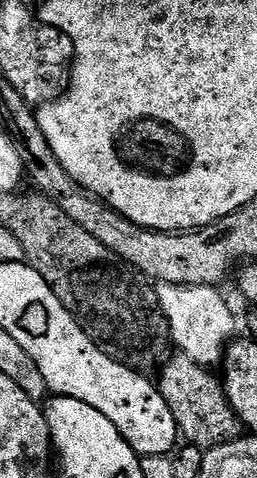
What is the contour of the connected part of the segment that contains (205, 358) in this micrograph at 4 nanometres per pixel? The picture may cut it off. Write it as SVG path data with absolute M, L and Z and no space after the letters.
M162 284L157 288L159 306L169 323L169 334L176 351L191 358L196 364L212 369L222 363L225 349L234 339L237 320L229 304L217 293L216 287L187 286L186 284Z

